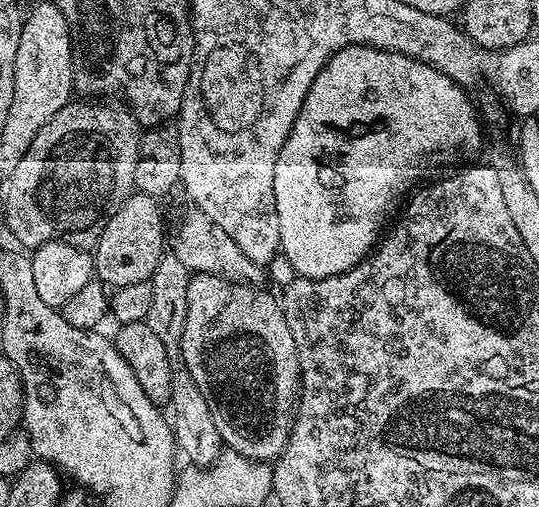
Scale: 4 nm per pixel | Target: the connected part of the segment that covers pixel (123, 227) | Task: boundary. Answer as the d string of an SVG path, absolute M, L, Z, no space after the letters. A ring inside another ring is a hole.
M137 192L131 193L123 200L121 208L110 217L108 224L104 224L104 232L100 232L98 243L94 245L92 251L97 281L110 288L151 281L164 253L164 247L162 247L162 210L158 204L160 202L157 197Z

